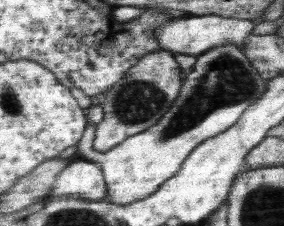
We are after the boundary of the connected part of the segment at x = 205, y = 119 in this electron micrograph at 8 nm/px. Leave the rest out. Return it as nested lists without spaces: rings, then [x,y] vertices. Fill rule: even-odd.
[[[225,42],[197,56],[192,72],[182,81],[178,98],[162,118],[157,120],[157,124],[145,132],[129,136],[104,153],[92,150],[92,127],[86,126],[83,136],[77,142],[76,157],[100,166],[109,201],[125,205],[142,200],[174,176],[194,148],[232,127],[242,112],[254,104],[267,89],[268,84],[244,52],[235,44]]]

